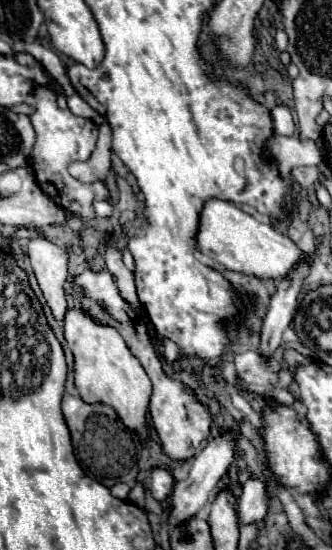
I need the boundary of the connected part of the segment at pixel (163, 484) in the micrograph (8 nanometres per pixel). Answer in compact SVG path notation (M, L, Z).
M153 469L151 473L151 495L157 499L157 501L165 501L167 495L171 493L171 487L173 487L173 477L169 471L165 469Z

